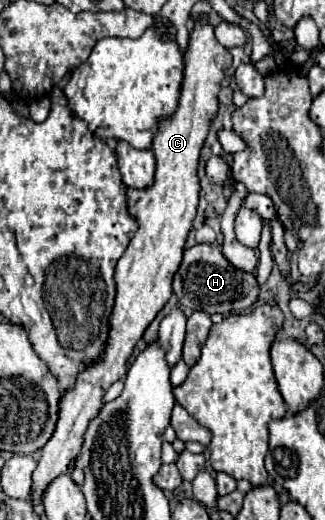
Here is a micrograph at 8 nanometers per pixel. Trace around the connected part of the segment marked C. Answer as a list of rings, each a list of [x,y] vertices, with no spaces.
[[[201,18],[191,32],[189,48],[185,52],[185,80],[181,86],[179,106],[173,116],[161,120],[159,132],[153,138],[151,148],[157,160],[155,184],[145,190],[125,190],[129,214],[135,218],[139,228],[115,268],[117,296],[109,316],[109,336],[103,346],[103,354],[99,360],[85,366],[85,370],[77,374],[73,388],[65,390],[59,398],[59,420],[55,432],[41,448],[41,458],[33,472],[33,486],[29,496],[31,504],[41,504],[43,492],[51,480],[73,472],[75,460],[81,454],[83,434],[89,422],[99,414],[105,390],[125,376],[127,360],[133,354],[135,344],[141,340],[147,326],[155,320],[157,312],[173,294],[173,274],[181,264],[187,234],[199,204],[199,152],[209,134],[211,118],[217,114],[217,92],[221,88],[225,68],[229,66],[231,54],[215,40],[213,26],[207,22],[207,18]]]

